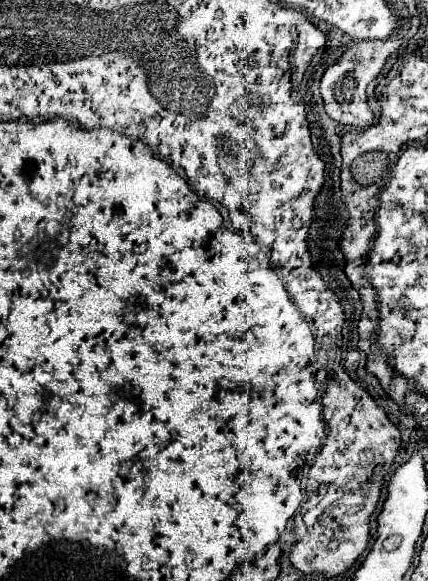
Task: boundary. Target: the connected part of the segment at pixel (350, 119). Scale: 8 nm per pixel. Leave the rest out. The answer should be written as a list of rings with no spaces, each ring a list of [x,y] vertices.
[[[395,39],[359,41],[351,49],[347,49],[345,55],[335,65],[327,67],[327,71],[321,77],[321,95],[325,101],[325,111],[331,119],[335,119],[337,123],[353,125],[353,127],[361,127],[361,129],[369,127],[373,123],[373,113],[374,122],[380,119],[382,108],[376,101],[375,88],[390,71],[394,63],[394,57],[391,55],[397,51],[397,47],[399,47],[399,43]]]

